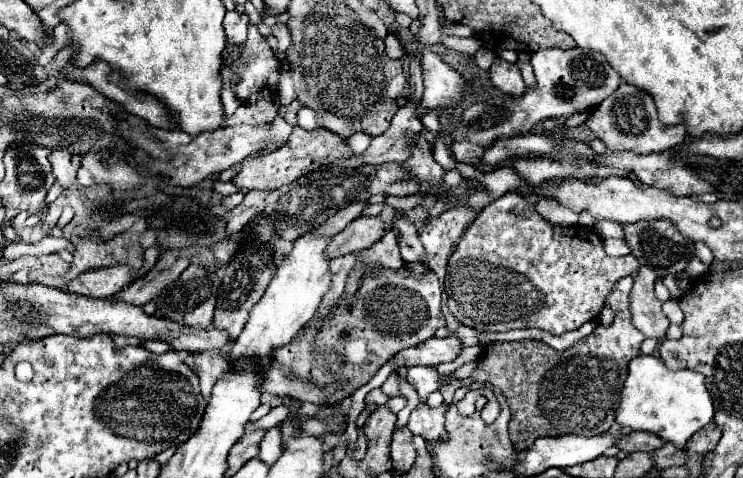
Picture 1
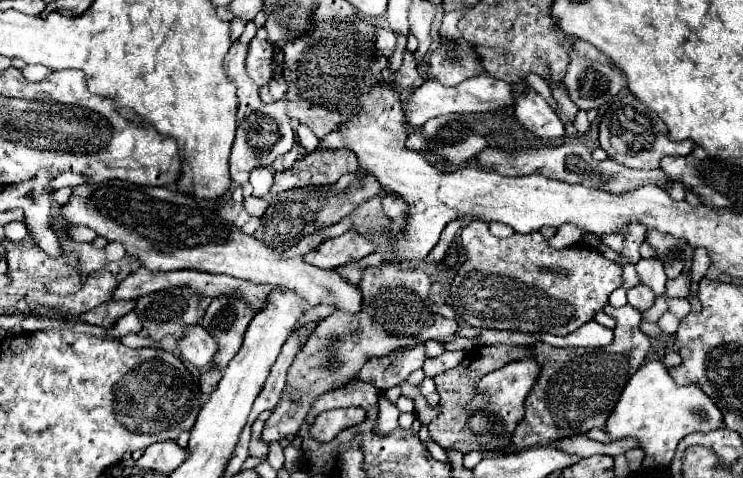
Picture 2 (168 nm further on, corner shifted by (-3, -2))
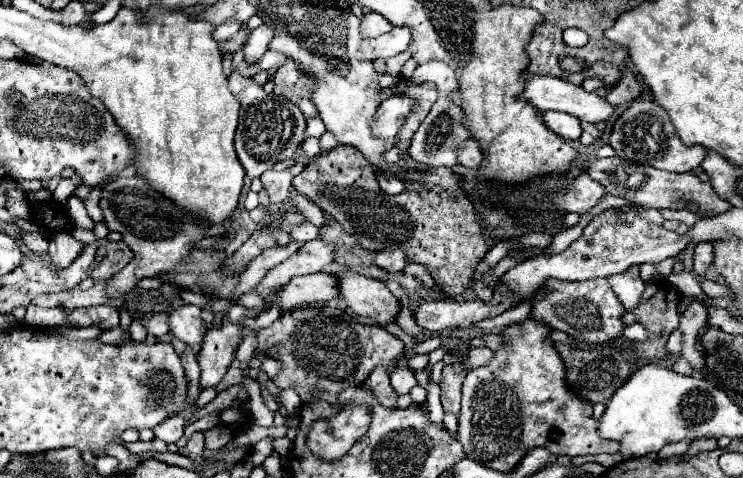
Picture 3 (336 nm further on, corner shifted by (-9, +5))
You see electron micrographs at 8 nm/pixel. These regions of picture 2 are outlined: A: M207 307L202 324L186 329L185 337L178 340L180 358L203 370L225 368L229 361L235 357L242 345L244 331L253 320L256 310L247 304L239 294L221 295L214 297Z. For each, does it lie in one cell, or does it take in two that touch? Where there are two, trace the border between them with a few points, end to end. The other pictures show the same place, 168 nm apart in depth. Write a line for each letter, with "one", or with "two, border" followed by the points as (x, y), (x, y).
A: two, border (201, 326), (214, 337), (218, 344), (213, 360), (216, 367)

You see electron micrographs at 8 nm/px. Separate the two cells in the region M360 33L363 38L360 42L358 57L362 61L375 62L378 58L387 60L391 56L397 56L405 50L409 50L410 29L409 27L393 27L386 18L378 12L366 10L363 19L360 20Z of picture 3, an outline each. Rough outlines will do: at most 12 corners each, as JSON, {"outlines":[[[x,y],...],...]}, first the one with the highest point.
{"outlines":[[[366,10],[360,20],[362,38],[393,29],[378,12]],[[409,27],[363,38],[362,61],[387,60],[409,50]]]}

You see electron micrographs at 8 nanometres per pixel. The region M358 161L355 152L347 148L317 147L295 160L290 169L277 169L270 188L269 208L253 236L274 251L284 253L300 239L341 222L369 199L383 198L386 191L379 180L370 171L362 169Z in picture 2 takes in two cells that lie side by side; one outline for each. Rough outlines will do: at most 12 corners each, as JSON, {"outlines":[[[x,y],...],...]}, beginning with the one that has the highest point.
{"outlines":[[[317,147],[277,169],[270,195],[335,183],[355,171],[347,148]],[[360,166],[271,195],[253,236],[284,253],[386,191]]]}

